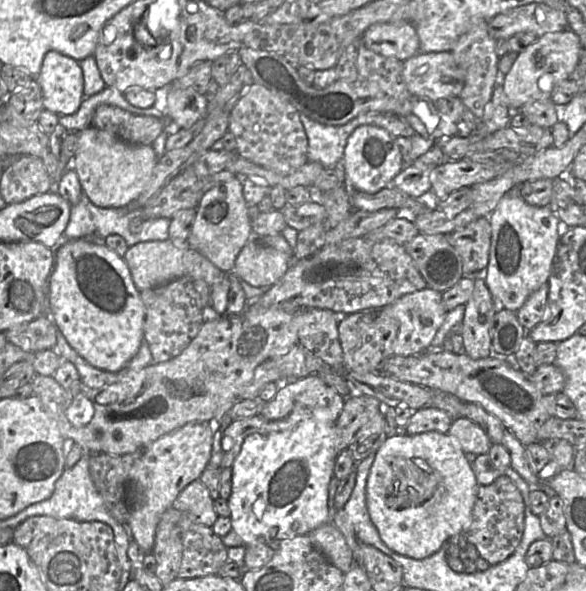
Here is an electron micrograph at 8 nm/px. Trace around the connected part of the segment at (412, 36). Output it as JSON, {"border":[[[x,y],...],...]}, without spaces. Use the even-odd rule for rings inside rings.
{"border":[[[410,22],[377,23],[362,35],[365,46],[385,57],[406,59],[419,53],[419,38]]]}

